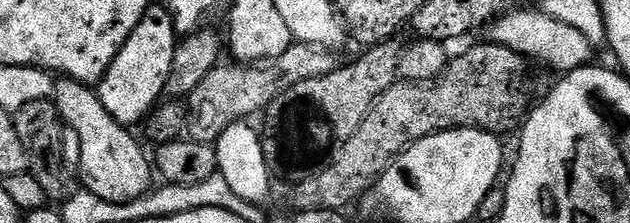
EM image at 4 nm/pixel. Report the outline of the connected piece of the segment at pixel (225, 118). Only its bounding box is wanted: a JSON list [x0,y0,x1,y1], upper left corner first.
[186,43,338,145]

